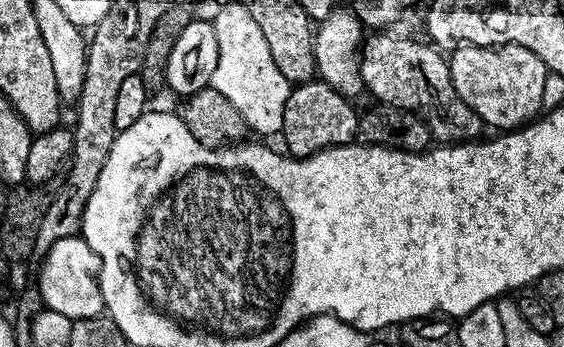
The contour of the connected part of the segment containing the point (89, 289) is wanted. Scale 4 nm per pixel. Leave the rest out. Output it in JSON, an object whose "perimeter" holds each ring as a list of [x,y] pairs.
{"perimeter":[[[83,237],[58,240],[43,255],[44,267],[40,270],[38,289],[47,309],[62,312],[70,319],[93,318],[105,313],[100,291],[100,257],[84,242]]]}

